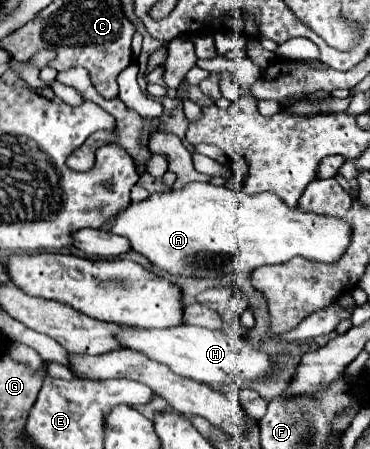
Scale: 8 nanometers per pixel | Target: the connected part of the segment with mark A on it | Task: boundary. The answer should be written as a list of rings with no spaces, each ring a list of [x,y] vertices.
[[[189,182],[183,188],[155,192],[141,202],[131,202],[111,216],[105,230],[127,238],[131,250],[143,254],[157,268],[173,276],[193,278],[251,272],[263,264],[281,264],[295,256],[333,262],[345,252],[351,236],[351,226],[345,220],[289,208],[271,192],[249,196],[211,182]]]

